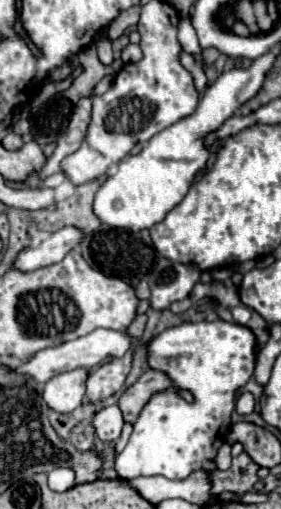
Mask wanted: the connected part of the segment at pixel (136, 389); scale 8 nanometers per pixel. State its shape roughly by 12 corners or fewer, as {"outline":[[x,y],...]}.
{"outline":[[144,372],[120,398],[134,424],[150,396],[172,388],[168,374]]}

